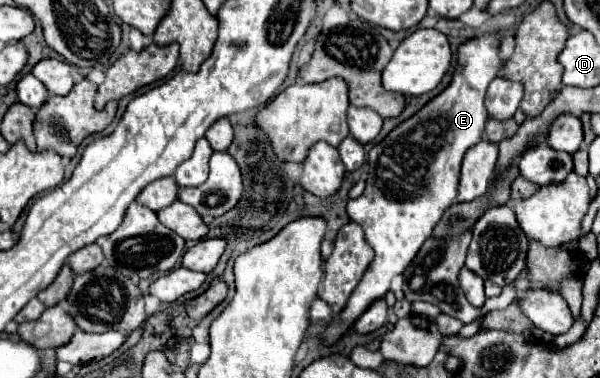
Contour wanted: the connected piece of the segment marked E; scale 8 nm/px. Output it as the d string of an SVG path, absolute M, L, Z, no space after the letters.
M482 34L478 38L466 40L458 48L458 64L456 64L456 70L452 74L448 88L442 90L430 102L426 102L426 106L420 108L412 118L398 124L382 142L378 142L370 150L370 154L368 154L370 172L366 178L366 188L364 188L362 196L348 200L346 210L348 210L350 220L354 220L362 226L364 238L374 248L376 256L374 256L370 268L366 270L364 278L352 292L346 308L342 310L342 318L336 318L326 328L324 340L328 344L336 342L348 330L348 326L362 314L362 310L366 310L366 306L370 306L370 302L374 302L376 298L384 296L390 290L390 280L396 274L404 272L404 268L412 262L412 258L416 256L416 252L420 250L424 240L430 238L432 228L436 226L438 218L456 200L458 182L460 182L460 162L462 162L466 150L472 148L474 144L478 144L484 136L484 126L488 122L484 94L486 94L488 84L498 76L500 66L502 66L502 58L500 58L500 36L498 34Z

